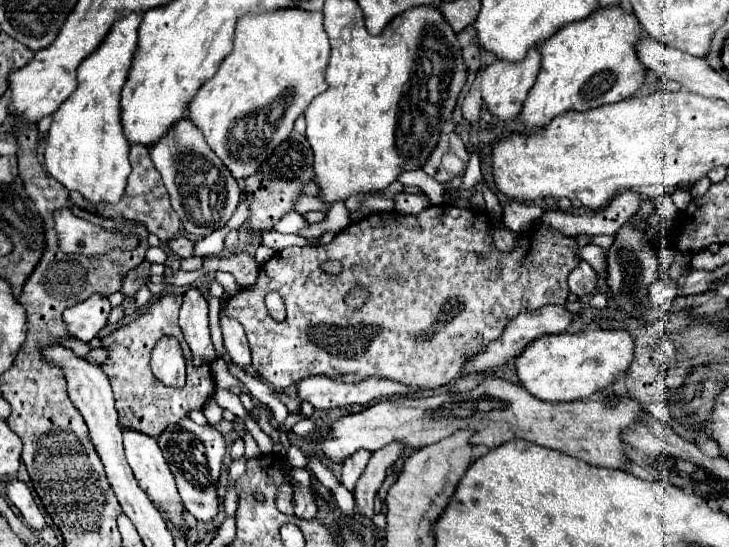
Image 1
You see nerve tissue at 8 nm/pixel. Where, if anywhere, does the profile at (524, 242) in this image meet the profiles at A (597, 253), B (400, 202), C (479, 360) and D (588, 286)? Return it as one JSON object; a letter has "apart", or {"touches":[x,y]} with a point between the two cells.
{"A":{"touches":[580,247]},"B":{"touches":[410,214]},"C":{"touches":[504,329]},"D":{"touches":[569,274]}}

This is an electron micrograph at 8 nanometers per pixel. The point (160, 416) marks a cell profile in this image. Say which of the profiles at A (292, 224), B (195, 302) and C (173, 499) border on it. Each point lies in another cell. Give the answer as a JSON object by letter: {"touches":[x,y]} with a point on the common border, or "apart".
{"A":"apart","B":{"touches":[185,338]},"C":{"touches":[139,431]}}

